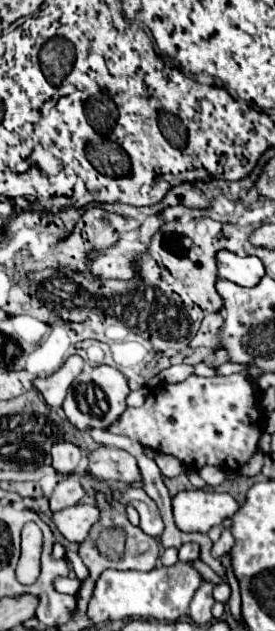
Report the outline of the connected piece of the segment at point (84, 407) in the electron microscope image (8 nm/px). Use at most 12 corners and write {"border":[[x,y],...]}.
{"border":[[86,367],[62,409],[78,429],[108,429],[126,409],[126,377]]}

